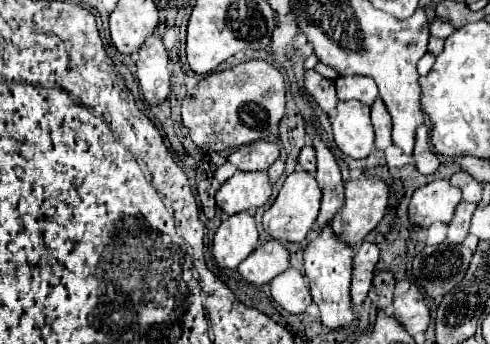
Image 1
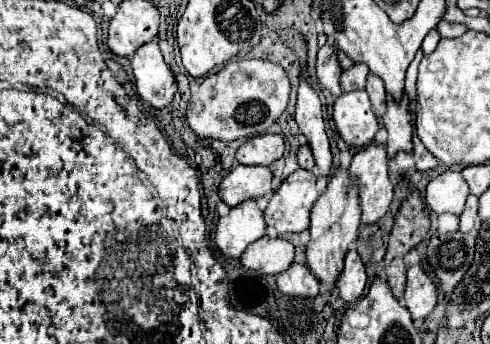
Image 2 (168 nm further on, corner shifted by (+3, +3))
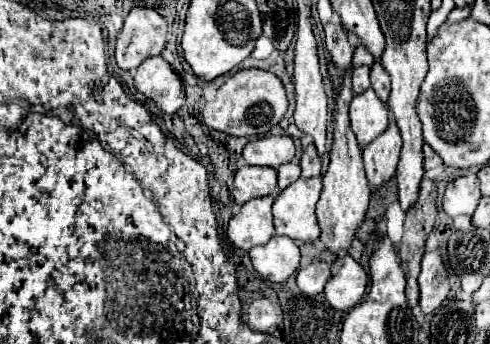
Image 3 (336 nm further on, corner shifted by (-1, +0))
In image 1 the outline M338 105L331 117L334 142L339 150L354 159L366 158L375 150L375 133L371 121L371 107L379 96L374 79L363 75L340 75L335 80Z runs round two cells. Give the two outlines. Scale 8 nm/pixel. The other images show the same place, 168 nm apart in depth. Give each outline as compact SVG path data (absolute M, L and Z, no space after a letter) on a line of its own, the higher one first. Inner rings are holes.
M340 75L335 80L335 87L339 101L359 100L372 107L372 103L379 96L374 79L368 76Z
M359 100L339 101L335 115L330 117L333 140L345 156L362 159L375 150L370 106Z

